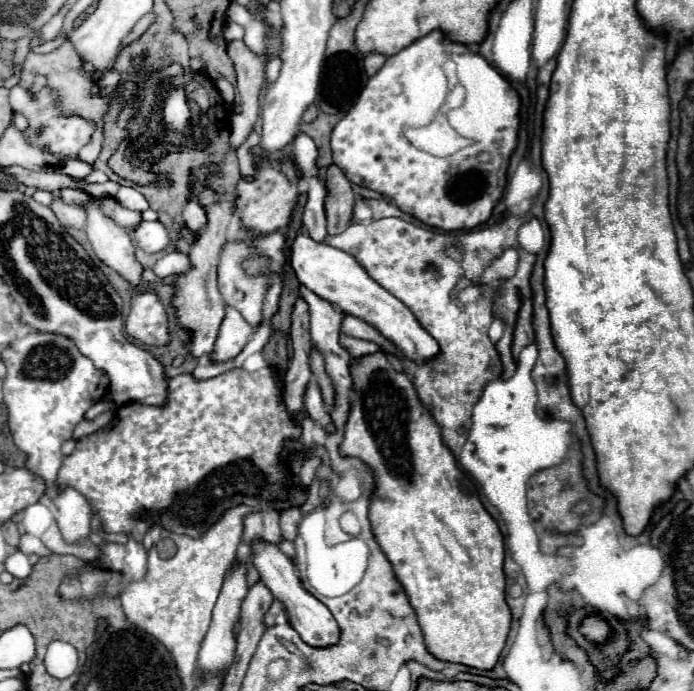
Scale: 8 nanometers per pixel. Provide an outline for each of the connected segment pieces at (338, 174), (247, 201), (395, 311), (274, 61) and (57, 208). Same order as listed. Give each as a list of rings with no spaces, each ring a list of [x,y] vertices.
[[[332,166],[326,176],[326,216],[328,216],[328,234],[340,234],[350,226],[354,192],[352,184],[346,180],[344,172],[338,166]]]
[[[252,134],[240,148],[238,148],[238,162],[240,162],[240,182],[236,186],[236,204],[238,204],[238,212],[240,212],[240,220],[244,226],[248,226],[250,230],[258,232],[258,234],[268,234],[274,232],[282,226],[286,226],[292,218],[292,210],[294,204],[298,200],[298,182],[300,182],[300,174],[296,164],[286,158],[282,162],[264,162],[260,168],[256,168],[256,176],[252,176],[252,148],[256,146],[256,134]]]
[[[298,234],[298,238],[292,244],[292,268],[300,284],[310,288],[320,298],[340,306],[344,312],[374,326],[384,338],[388,338],[398,350],[402,350],[406,358],[414,360],[416,364],[432,360],[432,356],[440,352],[440,346],[436,344],[436,340],[432,340],[432,336],[428,336],[428,332],[424,332],[424,328],[420,328],[416,316],[412,316],[412,312],[400,300],[396,300],[396,296],[392,296],[388,290],[376,284],[376,280],[372,280],[368,272],[364,272],[364,268],[356,264],[356,258],[348,256],[344,250]]]
[[[280,50],[268,58],[268,64],[266,64],[266,76],[268,76],[268,84],[272,84],[280,74]]]
[[[58,198],[52,202],[50,208],[54,210],[54,214],[58,216],[58,220],[60,220],[62,226],[84,230],[84,224],[86,224],[86,212],[84,210],[76,208],[76,206],[68,206],[68,204],[64,204]]]

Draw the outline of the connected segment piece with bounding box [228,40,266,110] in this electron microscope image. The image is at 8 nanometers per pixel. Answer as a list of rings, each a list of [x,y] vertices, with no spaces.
[[[230,40],[228,42],[228,56],[234,62],[236,74],[238,74],[238,86],[236,88],[238,88],[238,94],[240,94],[240,108],[252,106],[250,110],[254,110],[254,106],[258,106],[258,96],[260,96],[260,90],[262,90],[262,84],[264,84],[264,64],[266,64],[266,60],[252,54],[242,40]]]

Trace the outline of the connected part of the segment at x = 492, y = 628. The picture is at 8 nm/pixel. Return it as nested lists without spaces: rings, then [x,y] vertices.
[[[376,352],[360,358],[352,366],[352,376],[356,400],[350,408],[340,452],[362,458],[376,472],[378,488],[370,504],[372,530],[416,610],[426,648],[438,660],[492,670],[512,626],[512,612],[506,604],[504,536],[498,522],[482,506],[474,480],[458,468],[454,454],[442,444],[438,424],[418,400],[404,370],[398,370],[384,352]]]

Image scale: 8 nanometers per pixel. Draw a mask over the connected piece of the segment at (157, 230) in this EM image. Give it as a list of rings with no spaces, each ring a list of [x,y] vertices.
[[[142,222],[134,232],[134,242],[144,252],[162,252],[170,246],[168,230],[160,222]]]

